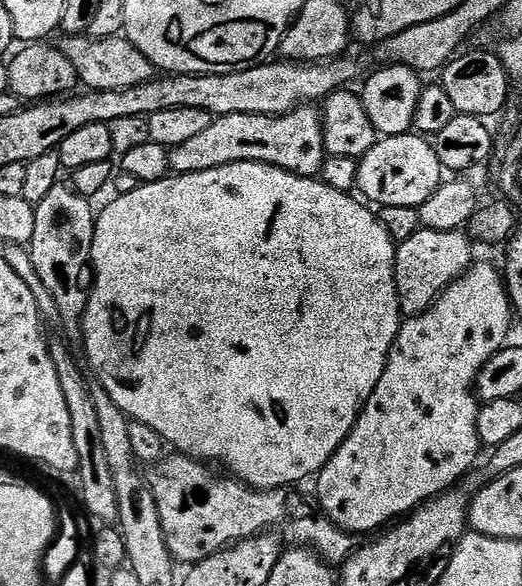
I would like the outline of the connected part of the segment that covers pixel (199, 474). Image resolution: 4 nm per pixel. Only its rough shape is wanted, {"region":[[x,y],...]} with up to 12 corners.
{"region":[[173,451],[148,470],[174,562],[276,530],[285,489]]}

